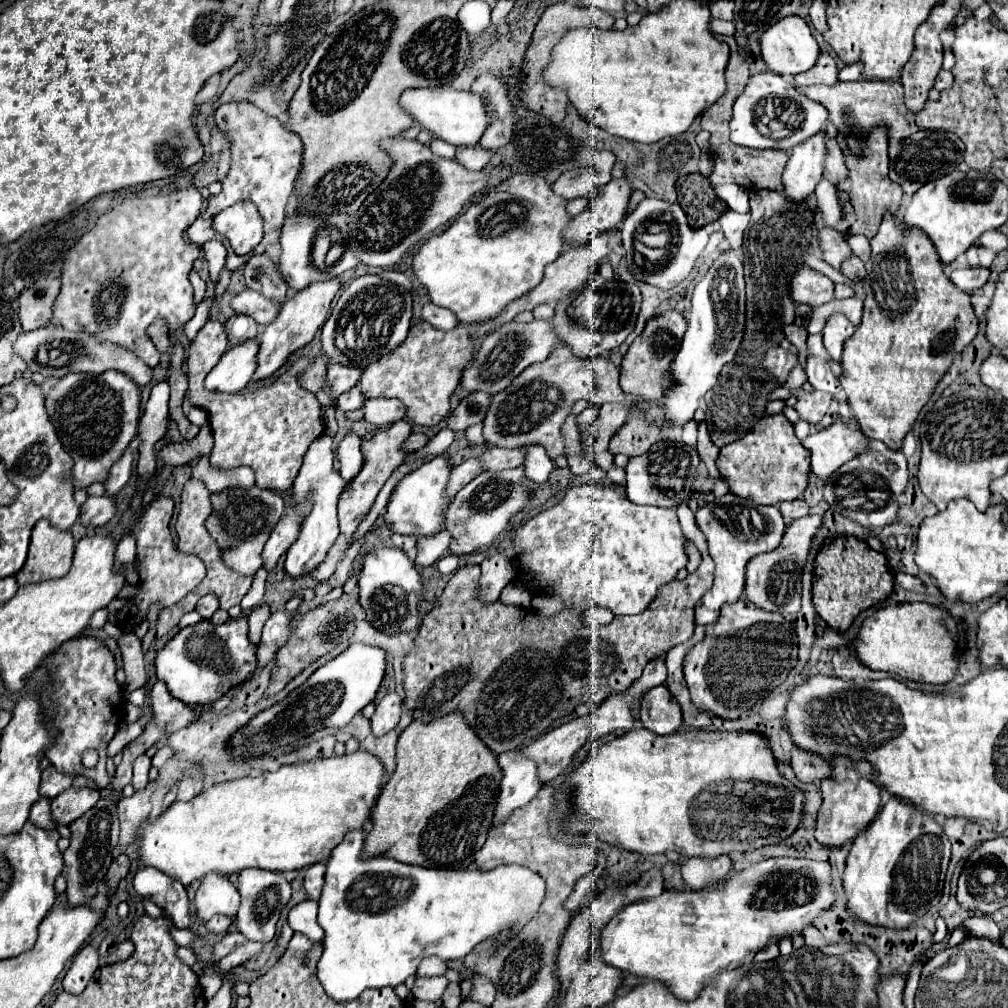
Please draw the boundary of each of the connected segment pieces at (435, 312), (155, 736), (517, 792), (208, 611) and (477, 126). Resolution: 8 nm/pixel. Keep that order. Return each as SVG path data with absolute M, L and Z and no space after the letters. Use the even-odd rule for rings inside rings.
M427 302L423 306L423 320L427 320L431 326L435 326L439 330L453 330L457 326L457 318L451 310L445 310L431 302Z
M155 682L155 686L151 688L149 696L151 696L151 710L153 710L153 712L151 712L151 722L145 726L145 730L143 730L143 734L141 734L141 736L137 736L133 742L129 742L129 744L125 746L125 750L123 750L123 760L121 760L121 764L117 766L115 780L113 780L113 788L115 788L115 790L121 790L121 788L125 788L125 786L131 782L133 760L135 760L137 756L145 754L145 750L147 750L147 748L151 748L151 746L155 746L161 738L171 736L173 732L177 732L177 730L181 730L181 728L189 726L191 722L195 722L195 720L197 720L197 714L201 716L201 714L211 712L211 704L209 704L209 706L203 706L203 708L197 712L195 708L191 708L191 706L187 706L187 704L179 702L177 698L173 698L173 696L171 696L171 692L167 690L167 686L165 686L163 682Z
M521 748L503 752L497 756L497 760L503 770L503 780L495 808L495 824L501 824L513 810L535 798L543 782L537 776L537 764L523 756Z
M207 594L207 596L203 596L199 602L197 602L197 612L201 614L201 618L211 618L211 614L215 612L219 608L219 600L217 600L217 596L215 594Z
M449 86L405 90L401 94L401 106L435 138L441 138L453 146L475 146L481 140L485 128L491 124L491 116L483 98L473 92L453 90Z

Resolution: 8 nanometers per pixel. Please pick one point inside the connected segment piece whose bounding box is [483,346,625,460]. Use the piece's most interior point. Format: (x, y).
(531, 410)

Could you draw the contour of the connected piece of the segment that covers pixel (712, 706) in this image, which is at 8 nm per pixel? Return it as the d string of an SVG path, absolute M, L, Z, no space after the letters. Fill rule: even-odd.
M741 596L735 604L725 604L721 608L719 622L713 626L713 632L695 644L685 658L685 682L689 686L693 704L721 718L739 718L745 710L759 702L761 696L783 684L799 662L797 634L791 628L791 622L785 622L781 614L759 610L753 602L749 602L747 596Z

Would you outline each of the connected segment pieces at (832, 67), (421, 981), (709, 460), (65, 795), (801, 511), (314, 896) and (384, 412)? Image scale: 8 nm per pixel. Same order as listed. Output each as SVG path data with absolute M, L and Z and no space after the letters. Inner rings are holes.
M821 54L817 64L809 72L797 74L793 80L797 86L813 86L813 84L833 86L837 84L837 76L839 76L839 68L837 68L835 58L829 54Z
M435 976L435 978L417 978L411 992L417 1000L427 1000L427 1002L435 1002L441 1000L445 988L447 988L447 978L445 976Z
M699 422L699 430L697 432L699 432L699 436L697 436L697 452L699 452L701 460L707 466L709 478L715 482L715 480L721 478L721 474L719 474L719 470L715 466L715 458L718 457L720 449L713 444L705 422Z
M67 788L51 802L51 814L57 824L69 826L73 820L83 816L99 800L99 790L91 788Z
M801 498L789 500L789 502L781 502L781 504L779 504L779 510L781 510L781 514L783 514L783 518L785 518L787 522L809 514L809 506L807 506L807 502L801 500Z
M319 862L313 868L307 868L305 872L305 892L307 892L307 900L317 902L323 890L323 874L325 874L325 864Z
M395 398L365 400L363 410L365 410L365 420L379 428L405 418L405 406L401 404L401 400L395 400Z

